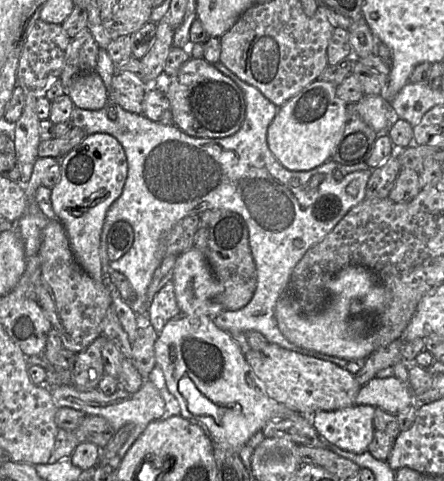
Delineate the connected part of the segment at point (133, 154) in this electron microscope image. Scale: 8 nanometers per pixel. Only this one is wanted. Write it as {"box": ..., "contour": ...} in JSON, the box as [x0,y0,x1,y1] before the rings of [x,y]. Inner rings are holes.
{"box":[71,48,372,358],"contour":[[[100,48],[100,49],[99,49],[99,54],[98,54],[98,59],[97,59],[97,66],[96,66],[96,71],[97,71],[97,73],[98,73],[98,74],[99,74],[99,75],[100,75],[100,76],[101,76],[101,78],[102,78],[102,80],[103,80],[103,82],[104,82],[104,84],[105,84],[105,86],[106,86],[106,89],[107,89],[107,91],[108,91],[108,100],[109,100],[109,101],[110,101],[110,102],[112,102],[112,103],[113,103],[113,104],[114,104],[114,107],[115,107],[115,109],[116,109],[116,111],[117,111],[117,114],[116,114],[116,115],[117,115],[117,117],[116,117],[116,119],[115,119],[115,120],[111,120],[111,119],[110,119],[110,118],[109,118],[109,117],[108,117],[108,110],[109,110],[109,107],[108,107],[108,103],[107,103],[107,104],[106,104],[106,105],[105,105],[105,107],[104,107],[104,108],[102,108],[102,109],[100,109],[100,110],[87,110],[87,109],[83,109],[83,108],[79,108],[79,107],[76,107],[76,106],[75,106],[75,105],[74,105],[74,107],[73,107],[73,110],[72,110],[72,119],[71,119],[71,120],[72,120],[72,122],[73,122],[73,125],[74,125],[74,127],[78,127],[78,128],[81,128],[81,129],[82,129],[82,130],[84,130],[84,131],[85,131],[85,132],[86,132],[86,134],[87,134],[87,135],[90,135],[90,134],[93,134],[93,133],[97,133],[97,132],[101,132],[101,133],[107,133],[107,134],[110,134],[110,135],[112,135],[112,136],[114,136],[114,137],[115,137],[115,138],[116,138],[116,139],[117,139],[117,140],[118,140],[118,141],[119,141],[119,142],[120,142],[120,143],[121,143],[121,144],[122,144],[122,146],[123,146],[123,148],[124,148],[124,150],[125,150],[125,153],[126,153],[126,157],[127,157],[127,165],[128,165],[128,171],[127,171],[127,178],[126,178],[126,181],[125,181],[125,184],[124,184],[124,187],[123,187],[123,191],[122,191],[122,193],[121,193],[121,195],[120,195],[120,196],[119,196],[119,198],[118,198],[118,199],[116,199],[116,200],[115,200],[115,201],[114,201],[114,202],[113,202],[113,203],[112,203],[112,205],[111,205],[111,206],[110,206],[110,207],[109,207],[109,209],[108,209],[108,211],[107,211],[107,214],[106,214],[106,217],[105,217],[105,220],[104,220],[104,224],[103,224],[103,227],[102,227],[102,231],[101,231],[101,235],[100,235],[100,245],[99,245],[99,255],[100,255],[100,261],[101,261],[101,265],[102,265],[102,270],[103,270],[103,274],[104,274],[104,277],[105,277],[105,273],[106,273],[106,271],[107,271],[107,269],[108,269],[108,266],[109,266],[109,267],[111,267],[111,268],[112,268],[112,269],[114,269],[114,270],[115,270],[115,271],[118,271],[118,272],[120,272],[120,273],[122,273],[122,274],[123,274],[123,275],[125,275],[125,276],[126,276],[126,277],[127,277],[127,278],[128,278],[128,280],[129,280],[129,282],[130,282],[130,284],[131,284],[131,286],[132,286],[132,288],[133,288],[133,290],[134,290],[134,294],[135,294],[135,296],[134,296],[134,299],[133,299],[133,300],[132,300],[132,301],[127,301],[127,302],[128,302],[128,303],[129,303],[129,304],[130,304],[130,306],[131,306],[131,308],[132,308],[132,309],[133,309],[133,311],[134,311],[134,312],[135,312],[135,313],[136,313],[136,314],[137,314],[137,315],[138,315],[138,316],[140,316],[140,315],[143,315],[143,314],[146,314],[146,312],[147,312],[147,310],[148,310],[148,308],[149,308],[149,305],[148,305],[148,302],[147,302],[147,291],[148,291],[148,287],[149,287],[149,284],[150,284],[150,283],[151,283],[151,280],[152,280],[152,277],[153,277],[153,275],[154,275],[154,273],[155,273],[155,271],[156,271],[156,270],[157,270],[157,269],[158,269],[158,267],[159,267],[159,266],[160,266],[160,264],[161,264],[161,262],[162,262],[162,260],[163,260],[163,258],[164,258],[164,255],[163,255],[163,236],[164,236],[164,234],[165,234],[165,233],[166,233],[166,232],[167,232],[167,231],[169,231],[169,230],[170,230],[170,229],[171,229],[171,228],[172,228],[172,227],[173,227],[173,226],[174,226],[174,225],[175,225],[175,224],[176,224],[176,223],[177,223],[177,222],[178,222],[178,221],[179,221],[179,220],[181,220],[181,219],[182,219],[182,218],[184,218],[184,217],[186,217],[186,216],[188,216],[188,215],[193,215],[193,214],[197,214],[197,215],[200,215],[200,214],[201,214],[201,213],[202,213],[202,212],[204,212],[204,211],[206,211],[206,210],[211,210],[211,209],[223,209],[223,210],[229,210],[229,211],[232,211],[232,212],[235,212],[235,213],[237,213],[237,214],[239,214],[239,215],[241,215],[241,216],[242,216],[242,217],[243,217],[243,219],[244,219],[244,220],[245,220],[245,222],[246,222],[246,224],[247,224],[247,226],[248,226],[248,230],[249,230],[249,246],[250,246],[250,249],[251,249],[251,252],[252,252],[252,256],[253,256],[253,258],[254,258],[254,261],[255,261],[255,265],[256,265],[256,270],[257,270],[257,287],[256,287],[256,290],[255,290],[255,293],[254,293],[254,295],[253,295],[253,297],[252,297],[252,299],[251,299],[251,301],[250,301],[250,302],[249,302],[249,303],[248,303],[248,304],[247,304],[247,305],[246,305],[246,306],[245,306],[245,307],[243,307],[243,308],[241,308],[241,309],[239,309],[239,310],[235,310],[235,311],[231,311],[231,310],[226,310],[226,309],[225,309],[225,310],[223,310],[223,311],[222,311],[222,312],[221,312],[221,313],[219,313],[219,314],[218,314],[218,315],[217,315],[217,316],[215,316],[215,317],[213,317],[213,322],[214,322],[214,324],[215,324],[215,325],[216,325],[216,326],[217,326],[217,327],[218,327],[218,328],[220,328],[220,329],[222,329],[222,330],[224,330],[224,331],[228,331],[228,330],[239,330],[239,331],[241,331],[241,332],[243,332],[243,333],[245,333],[245,332],[247,332],[247,331],[250,331],[250,330],[253,330],[253,331],[258,331],[258,332],[260,332],[260,333],[261,333],[261,334],[262,334],[262,335],[264,335],[264,336],[265,336],[265,337],[266,337],[266,338],[267,338],[267,340],[268,340],[268,341],[269,341],[269,343],[274,343],[274,344],[277,344],[277,345],[279,345],[279,346],[280,346],[280,347],[283,347],[283,348],[285,348],[285,349],[288,349],[288,350],[291,350],[291,351],[294,351],[294,352],[297,352],[297,353],[301,353],[301,354],[304,354],[304,355],[308,355],[308,356],[311,356],[311,357],[314,357],[314,358],[316,358],[316,357],[317,357],[317,353],[318,353],[318,352],[315,352],[315,351],[312,351],[312,350],[308,350],[308,349],[305,349],[305,348],[301,348],[301,347],[299,347],[299,346],[297,346],[297,345],[295,345],[295,344],[293,344],[293,343],[291,343],[291,342],[290,342],[290,341],[289,341],[289,340],[288,340],[288,339],[287,339],[287,338],[286,338],[286,337],[285,337],[285,336],[284,336],[284,335],[283,335],[283,333],[282,333],[282,332],[281,332],[281,330],[280,330],[280,329],[279,329],[279,327],[278,327],[278,325],[277,325],[277,322],[276,322],[276,319],[275,319],[275,307],[276,307],[276,304],[277,304],[277,302],[278,302],[278,300],[279,300],[279,299],[280,299],[280,297],[281,297],[281,296],[282,296],[282,295],[283,295],[283,294],[284,294],[284,293],[286,293],[286,292],[287,292],[287,291],[288,291],[288,289],[289,289],[289,287],[290,287],[290,282],[291,282],[291,276],[292,276],[292,272],[293,272],[293,269],[294,269],[294,267],[295,267],[295,266],[296,266],[296,265],[297,265],[297,263],[298,263],[298,262],[299,262],[299,261],[300,261],[300,260],[301,260],[301,259],[302,259],[302,257],[303,257],[303,256],[304,256],[304,255],[305,255],[305,253],[306,253],[306,252],[307,252],[307,251],[308,251],[308,250],[309,250],[309,249],[310,249],[310,248],[311,248],[311,247],[313,247],[313,246],[315,246],[315,245],[316,245],[316,244],[318,244],[318,243],[319,243],[319,242],[321,242],[321,241],[322,241],[322,240],[323,240],[323,239],[324,239],[324,238],[325,238],[325,237],[326,237],[326,235],[327,235],[327,234],[328,234],[328,233],[330,233],[330,232],[331,232],[331,231],[332,231],[332,229],[333,229],[333,228],[334,228],[334,227],[335,227],[335,226],[336,226],[336,225],[337,225],[337,223],[338,223],[338,222],[339,222],[339,221],[340,221],[340,220],[341,220],[341,219],[342,219],[342,218],[343,218],[343,217],[344,217],[344,216],[345,216],[345,215],[346,215],[346,214],[347,214],[347,213],[348,213],[348,212],[349,212],[349,211],[350,211],[350,210],[351,210],[351,209],[352,209],[352,208],[353,208],[353,207],[355,207],[355,206],[356,206],[356,205],[358,205],[358,204],[360,204],[360,203],[361,203],[361,202],[362,202],[362,201],[364,201],[364,200],[365,200],[365,199],[366,199],[366,187],[367,187],[367,183],[368,183],[368,181],[369,181],[369,178],[370,178],[370,176],[371,176],[371,173],[372,173],[372,170],[371,170],[371,169],[367,169],[367,170],[359,170],[359,171],[356,171],[356,172],[351,172],[351,173],[348,173],[348,174],[347,174],[347,175],[345,175],[345,176],[344,176],[344,177],[343,177],[343,178],[342,178],[342,179],[341,179],[341,180],[340,180],[340,181],[336,181],[336,180],[335,180],[335,179],[334,179],[334,178],[333,178],[333,172],[334,172],[334,171],[335,171],[335,170],[336,170],[336,169],[337,169],[337,168],[339,168],[339,165],[340,165],[340,163],[338,163],[338,162],[336,162],[336,161],[333,161],[333,160],[332,160],[332,159],[329,159],[329,160],[328,160],[328,161],[326,161],[326,162],[325,162],[325,163],[323,163],[323,164],[322,164],[322,165],[320,165],[320,166],[318,166],[318,167],[315,167],[315,168],[313,168],[313,169],[311,169],[311,170],[308,170],[308,171],[292,171],[292,170],[288,170],[288,169],[287,169],[287,168],[285,168],[285,167],[284,167],[284,166],[283,166],[283,165],[282,165],[282,164],[281,164],[281,163],[280,163],[280,162],[279,162],[279,161],[278,161],[278,160],[277,160],[277,159],[276,159],[276,158],[275,158],[275,156],[274,156],[274,155],[273,155],[273,154],[272,154],[272,152],[271,152],[271,151],[270,151],[270,149],[269,149],[269,147],[268,147],[268,143],[267,143],[267,130],[268,130],[268,127],[269,127],[269,125],[270,125],[270,123],[271,123],[271,122],[272,122],[272,120],[273,120],[273,119],[274,119],[274,117],[275,117],[275,115],[276,115],[276,113],[277,113],[277,111],[278,111],[278,108],[279,108],[279,107],[277,107],[277,106],[276,106],[276,105],[275,105],[275,104],[273,104],[273,103],[272,103],[272,102],[271,102],[271,101],[269,101],[269,100],[268,100],[268,99],[267,99],[267,98],[266,98],[266,97],[265,97],[265,96],[264,96],[264,95],[263,95],[263,94],[262,94],[262,93],[261,93],[261,92],[260,92],[260,91],[259,91],[259,90],[258,90],[258,89],[257,89],[257,88],[255,88],[255,87],[253,87],[253,86],[251,86],[251,85],[250,85],[250,84],[247,84],[247,83],[246,83],[246,82],[244,82],[244,81],[242,81],[242,80],[241,80],[241,79],[239,79],[239,78],[238,78],[238,77],[237,77],[237,76],[236,76],[236,75],[235,75],[235,74],[234,74],[234,73],[233,73],[233,72],[231,72],[231,71],[230,71],[230,70],[229,70],[229,69],[228,69],[228,68],[226,68],[226,67],[225,67],[225,66],[224,66],[224,65],[223,65],[223,64],[222,64],[222,63],[220,63],[220,62],[219,62],[219,61],[218,61],[218,62],[217,62],[217,63],[215,63],[215,64],[214,64],[214,66],[215,66],[215,67],[216,67],[216,68],[217,68],[217,69],[218,69],[218,70],[219,70],[219,71],[220,71],[220,72],[221,72],[221,73],[223,73],[223,74],[224,74],[224,75],[226,75],[226,76],[228,76],[228,77],[229,77],[229,78],[230,78],[230,79],[231,79],[231,80],[232,80],[232,81],[234,81],[234,82],[235,82],[235,83],[236,83],[236,84],[237,84],[237,85],[238,85],[238,86],[239,86],[239,87],[240,87],[240,88],[241,88],[241,89],[242,89],[242,91],[243,91],[243,93],[244,93],[244,98],[245,98],[245,104],[246,104],[246,113],[245,113],[245,119],[244,119],[244,121],[243,121],[243,123],[242,123],[242,125],[241,125],[241,127],[240,127],[240,129],[239,129],[239,130],[238,130],[238,131],[237,131],[237,132],[236,132],[236,133],[234,133],[234,134],[233,134],[233,135],[231,135],[231,136],[228,136],[228,137],[223,137],[223,138],[198,138],[198,137],[192,137],[192,136],[190,136],[190,135],[188,135],[188,134],[186,134],[186,133],[185,133],[185,132],[183,132],[183,131],[182,131],[182,130],[180,130],[180,129],[179,129],[179,128],[178,128],[178,127],[176,127],[176,126],[175,126],[175,125],[174,125],[174,124],[172,124],[172,125],[166,125],[166,124],[161,124],[161,123],[157,123],[157,122],[154,122],[154,121],[152,121],[152,120],[150,120],[150,119],[148,119],[148,118],[147,118],[147,117],[146,117],[146,116],[145,116],[145,115],[143,115],[143,114],[137,114],[137,113],[132,113],[132,112],[129,112],[129,111],[127,111],[127,110],[125,110],[125,109],[124,109],[124,108],[122,108],[122,107],[121,107],[121,106],[120,106],[120,105],[118,105],[118,104],[117,104],[117,103],[115,103],[115,102],[113,102],[113,101],[111,101],[111,100],[110,100],[110,99],[109,99],[109,93],[110,93],[110,89],[111,89],[111,83],[112,83],[112,79],[113,79],[113,77],[114,77],[114,75],[115,75],[115,74],[116,74],[116,73],[117,73],[117,72],[118,72],[118,71],[117,71],[117,69],[116,69],[116,65],[115,65],[115,64],[114,64],[114,63],[113,63],[113,61],[112,61],[112,59],[111,59],[111,58],[110,58],[110,56],[109,56],[109,54],[108,54],[108,52],[107,52],[107,49],[101,49],[101,48]],[[117,220],[126,220],[126,221],[128,221],[128,222],[130,222],[130,223],[131,223],[131,224],[132,224],[132,226],[133,226],[133,231],[134,231],[134,241],[133,241],[133,244],[132,244],[132,246],[131,246],[131,248],[130,248],[130,249],[129,249],[129,250],[128,250],[128,251],[127,251],[127,252],[126,252],[126,253],[125,253],[125,254],[124,254],[124,255],[123,255],[123,256],[122,256],[122,257],[121,257],[121,258],[120,258],[120,259],[118,259],[118,260],[115,260],[115,261],[110,261],[110,260],[109,260],[109,259],[108,259],[108,254],[107,254],[107,242],[106,242],[106,241],[107,241],[107,234],[108,234],[108,231],[109,231],[109,229],[110,229],[110,228],[111,228],[111,226],[112,226],[112,225],[113,225],[113,224],[114,224],[114,222],[115,222],[115,221],[117,221]]]}

